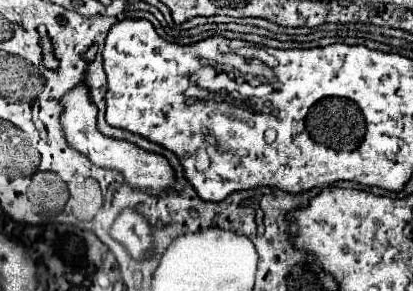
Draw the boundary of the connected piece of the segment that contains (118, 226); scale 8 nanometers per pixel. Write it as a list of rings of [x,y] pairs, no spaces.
[[[122,211],[118,219],[112,225],[110,235],[126,245],[128,253],[136,259],[142,259],[148,251],[152,251],[152,239],[150,239],[150,227],[142,215],[136,211]]]

